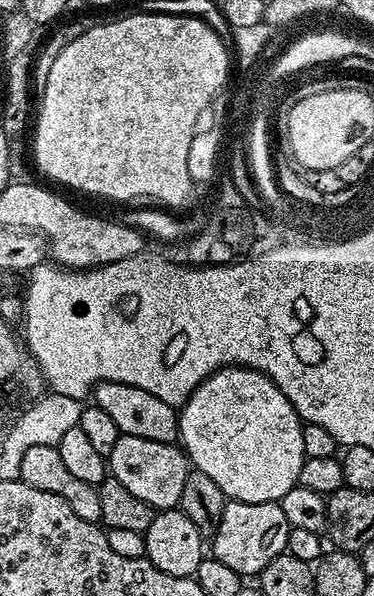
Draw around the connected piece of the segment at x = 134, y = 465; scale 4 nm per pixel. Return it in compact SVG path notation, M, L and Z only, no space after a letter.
M120 435L114 441L114 449L106 456L106 467L111 478L122 481L123 487L138 501L146 501L146 505L155 507L157 512L175 508L182 497L186 477L190 470L188 456L176 443L162 441L146 441L146 437L130 437Z

